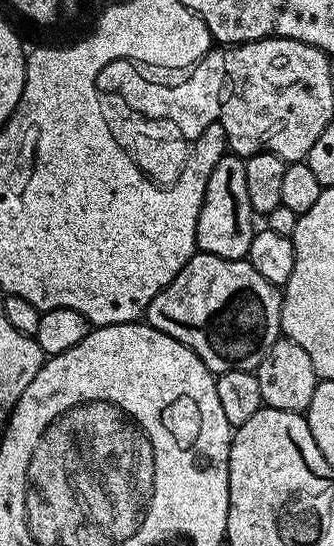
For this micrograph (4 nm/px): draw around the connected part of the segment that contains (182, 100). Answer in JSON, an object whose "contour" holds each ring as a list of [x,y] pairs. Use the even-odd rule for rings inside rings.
{"contour":[[[221,46],[212,47],[206,54],[203,64],[197,68],[195,76],[185,85],[179,85],[175,90],[169,90],[167,94],[162,91],[147,92],[147,94],[135,94],[133,103],[145,113],[161,114],[172,118],[173,123],[181,126],[181,130],[189,137],[200,137],[213,122],[220,119],[221,105],[228,85],[226,56],[228,51]],[[149,101],[149,110],[145,110],[145,102]]]}

